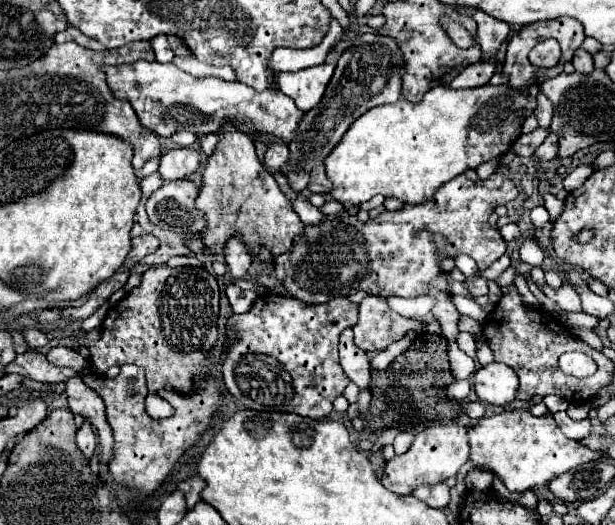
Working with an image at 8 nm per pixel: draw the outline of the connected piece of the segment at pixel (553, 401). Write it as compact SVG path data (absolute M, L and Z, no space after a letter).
M545 395L545 397L543 397L543 403L547 405L549 413L565 411L565 409L567 409L567 405L569 405L565 399L561 399L561 397L557 397L557 395Z

